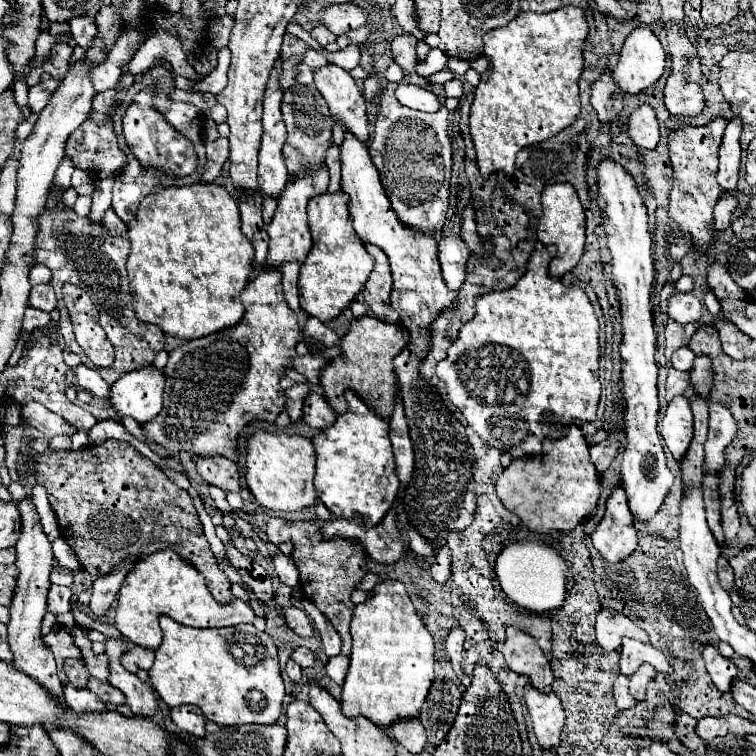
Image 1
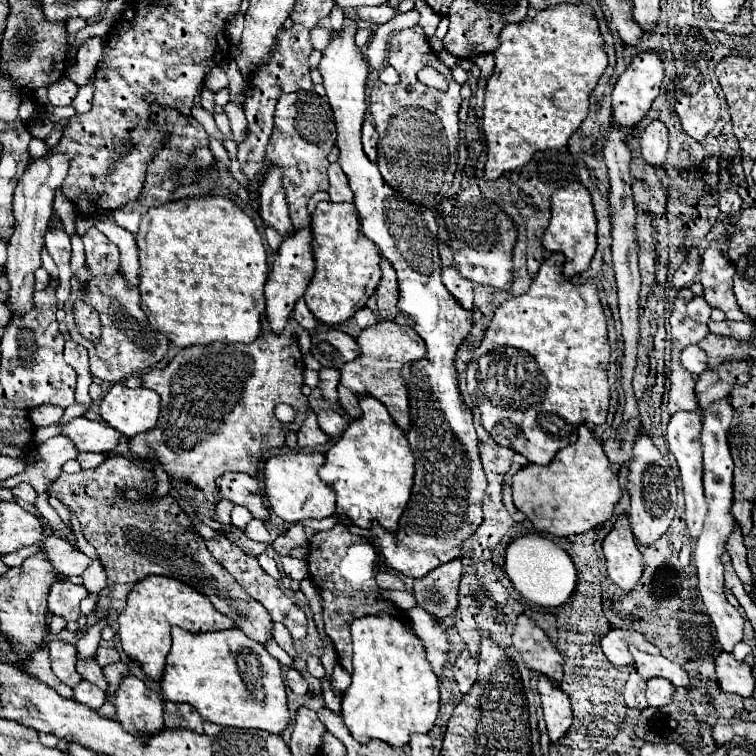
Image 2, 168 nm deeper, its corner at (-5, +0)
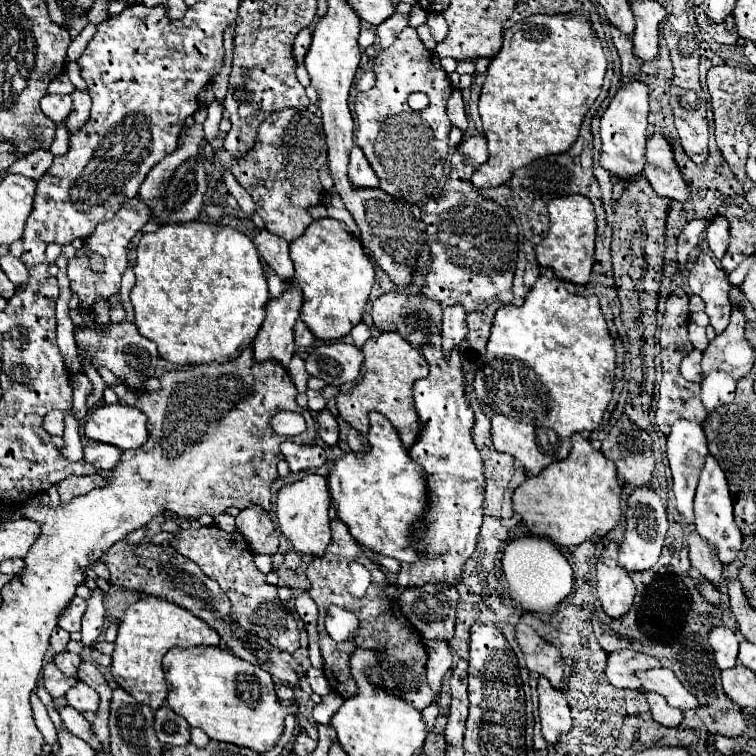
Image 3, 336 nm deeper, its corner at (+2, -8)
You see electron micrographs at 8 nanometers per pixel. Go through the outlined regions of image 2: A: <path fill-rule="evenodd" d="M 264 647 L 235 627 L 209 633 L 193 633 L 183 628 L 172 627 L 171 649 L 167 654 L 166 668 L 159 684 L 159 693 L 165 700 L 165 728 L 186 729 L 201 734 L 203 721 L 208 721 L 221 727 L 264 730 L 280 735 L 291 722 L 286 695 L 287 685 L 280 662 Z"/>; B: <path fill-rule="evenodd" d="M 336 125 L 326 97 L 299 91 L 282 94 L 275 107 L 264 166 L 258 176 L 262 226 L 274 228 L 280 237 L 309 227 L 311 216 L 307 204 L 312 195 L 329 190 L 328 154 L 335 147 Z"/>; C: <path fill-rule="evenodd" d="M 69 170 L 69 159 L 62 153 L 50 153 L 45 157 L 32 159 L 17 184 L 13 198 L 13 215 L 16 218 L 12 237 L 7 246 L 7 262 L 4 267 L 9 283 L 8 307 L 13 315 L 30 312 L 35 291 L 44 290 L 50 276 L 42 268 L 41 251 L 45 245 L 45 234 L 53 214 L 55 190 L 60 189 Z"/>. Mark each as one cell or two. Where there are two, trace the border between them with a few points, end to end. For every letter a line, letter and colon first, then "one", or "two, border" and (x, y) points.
A: two, border (165, 701), (188, 703), (199, 713), (203, 720)
B: two, border (260, 182), (270, 166), (278, 168), (281, 186), (285, 194), (287, 212), (295, 229)
C: two, border (41, 266), (33, 273), (32, 287), (35, 290)

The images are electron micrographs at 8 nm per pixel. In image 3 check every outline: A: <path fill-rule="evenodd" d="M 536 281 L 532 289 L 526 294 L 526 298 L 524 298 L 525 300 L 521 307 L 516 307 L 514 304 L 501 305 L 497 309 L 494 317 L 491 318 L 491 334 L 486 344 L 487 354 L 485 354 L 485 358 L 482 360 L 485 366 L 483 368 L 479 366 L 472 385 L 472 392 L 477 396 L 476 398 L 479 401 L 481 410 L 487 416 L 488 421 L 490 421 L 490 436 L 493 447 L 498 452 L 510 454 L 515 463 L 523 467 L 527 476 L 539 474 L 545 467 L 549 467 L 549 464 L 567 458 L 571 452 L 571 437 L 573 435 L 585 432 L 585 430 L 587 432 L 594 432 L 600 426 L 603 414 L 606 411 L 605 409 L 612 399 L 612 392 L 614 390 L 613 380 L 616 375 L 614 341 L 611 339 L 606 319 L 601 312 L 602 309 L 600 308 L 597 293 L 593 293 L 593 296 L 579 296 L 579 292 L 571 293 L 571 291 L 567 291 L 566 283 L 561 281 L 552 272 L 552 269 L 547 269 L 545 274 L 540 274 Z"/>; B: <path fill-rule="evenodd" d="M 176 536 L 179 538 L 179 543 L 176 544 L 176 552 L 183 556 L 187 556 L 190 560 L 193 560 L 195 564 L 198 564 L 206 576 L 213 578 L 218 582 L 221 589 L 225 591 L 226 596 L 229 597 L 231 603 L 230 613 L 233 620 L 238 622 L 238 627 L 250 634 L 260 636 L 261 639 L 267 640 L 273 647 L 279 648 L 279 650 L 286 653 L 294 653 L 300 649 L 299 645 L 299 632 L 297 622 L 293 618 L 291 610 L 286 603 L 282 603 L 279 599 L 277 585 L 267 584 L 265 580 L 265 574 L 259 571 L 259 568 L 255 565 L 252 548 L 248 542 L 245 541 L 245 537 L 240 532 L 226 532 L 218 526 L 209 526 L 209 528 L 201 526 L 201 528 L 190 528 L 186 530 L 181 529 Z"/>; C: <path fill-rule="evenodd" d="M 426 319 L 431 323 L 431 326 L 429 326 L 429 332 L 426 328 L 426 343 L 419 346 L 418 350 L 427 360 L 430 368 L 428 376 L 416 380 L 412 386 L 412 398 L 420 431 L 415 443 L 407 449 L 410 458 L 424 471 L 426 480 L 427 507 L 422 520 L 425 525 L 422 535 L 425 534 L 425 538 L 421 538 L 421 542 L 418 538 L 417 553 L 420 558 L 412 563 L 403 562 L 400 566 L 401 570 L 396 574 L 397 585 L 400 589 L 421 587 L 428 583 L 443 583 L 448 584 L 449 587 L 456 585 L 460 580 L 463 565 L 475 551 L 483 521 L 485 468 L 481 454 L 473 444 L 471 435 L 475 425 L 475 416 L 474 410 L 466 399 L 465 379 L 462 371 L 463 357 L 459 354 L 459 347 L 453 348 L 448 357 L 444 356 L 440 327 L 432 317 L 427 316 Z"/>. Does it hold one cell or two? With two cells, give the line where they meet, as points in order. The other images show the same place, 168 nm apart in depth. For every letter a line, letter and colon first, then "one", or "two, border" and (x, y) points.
A: one
B: one
C: one

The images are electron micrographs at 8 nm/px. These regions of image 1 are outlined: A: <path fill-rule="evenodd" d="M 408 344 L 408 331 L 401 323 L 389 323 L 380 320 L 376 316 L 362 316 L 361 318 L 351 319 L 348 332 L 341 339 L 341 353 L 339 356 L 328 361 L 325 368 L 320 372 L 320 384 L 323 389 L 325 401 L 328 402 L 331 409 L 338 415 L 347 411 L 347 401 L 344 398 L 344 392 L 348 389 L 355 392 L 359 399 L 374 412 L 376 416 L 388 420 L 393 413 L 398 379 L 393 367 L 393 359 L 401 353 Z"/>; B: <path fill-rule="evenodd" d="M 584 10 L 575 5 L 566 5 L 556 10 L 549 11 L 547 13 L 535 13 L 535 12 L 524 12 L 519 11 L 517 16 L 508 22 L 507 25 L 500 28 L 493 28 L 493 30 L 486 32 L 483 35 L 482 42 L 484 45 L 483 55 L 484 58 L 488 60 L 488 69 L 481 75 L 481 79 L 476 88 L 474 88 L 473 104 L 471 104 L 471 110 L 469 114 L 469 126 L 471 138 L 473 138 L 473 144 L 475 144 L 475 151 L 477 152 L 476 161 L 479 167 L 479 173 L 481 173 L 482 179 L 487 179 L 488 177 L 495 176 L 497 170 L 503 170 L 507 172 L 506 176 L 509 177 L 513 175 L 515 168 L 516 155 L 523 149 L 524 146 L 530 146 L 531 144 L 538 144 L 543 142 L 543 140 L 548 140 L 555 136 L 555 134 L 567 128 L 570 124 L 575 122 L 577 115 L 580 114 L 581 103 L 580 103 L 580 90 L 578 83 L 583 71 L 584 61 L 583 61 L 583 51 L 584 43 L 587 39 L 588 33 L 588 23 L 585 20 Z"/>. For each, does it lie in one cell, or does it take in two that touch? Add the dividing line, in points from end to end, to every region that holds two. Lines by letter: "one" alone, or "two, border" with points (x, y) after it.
A: one
B: one

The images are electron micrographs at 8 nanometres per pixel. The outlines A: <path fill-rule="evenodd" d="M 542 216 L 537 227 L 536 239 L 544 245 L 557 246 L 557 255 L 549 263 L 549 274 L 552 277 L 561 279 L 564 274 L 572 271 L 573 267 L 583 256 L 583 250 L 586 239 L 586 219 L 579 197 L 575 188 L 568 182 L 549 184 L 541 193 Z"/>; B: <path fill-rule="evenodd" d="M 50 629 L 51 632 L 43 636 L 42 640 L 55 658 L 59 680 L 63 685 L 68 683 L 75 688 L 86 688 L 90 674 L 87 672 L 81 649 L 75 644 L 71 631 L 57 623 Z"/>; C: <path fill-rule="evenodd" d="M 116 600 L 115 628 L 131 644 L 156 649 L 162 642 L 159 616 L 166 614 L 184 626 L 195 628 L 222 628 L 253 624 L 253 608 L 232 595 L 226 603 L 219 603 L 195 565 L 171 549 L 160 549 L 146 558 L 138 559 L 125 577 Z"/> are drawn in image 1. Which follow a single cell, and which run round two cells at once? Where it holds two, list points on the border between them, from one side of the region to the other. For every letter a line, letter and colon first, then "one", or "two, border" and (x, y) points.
A: one
B: two, border (82, 659), (68, 658), (63, 663), (63, 673), (66, 682)
C: one

